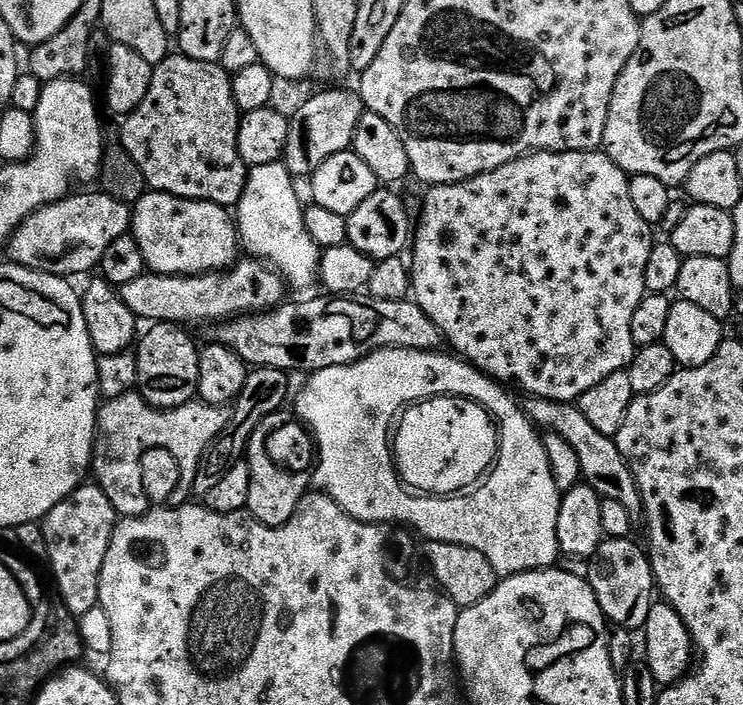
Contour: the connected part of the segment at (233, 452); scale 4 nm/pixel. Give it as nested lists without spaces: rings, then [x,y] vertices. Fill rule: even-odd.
[[[252,368],[246,378],[246,386],[242,386],[242,394],[234,402],[228,417],[228,425],[220,431],[216,441],[204,459],[198,462],[198,470],[194,474],[192,491],[197,497],[210,494],[210,489],[222,479],[234,465],[245,459],[248,440],[257,428],[265,423],[267,416],[272,416],[288,400],[289,373],[280,368]]]

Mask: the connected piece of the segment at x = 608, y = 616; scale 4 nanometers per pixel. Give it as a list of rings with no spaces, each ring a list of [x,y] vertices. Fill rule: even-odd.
[[[604,539],[596,553],[590,557],[586,579],[598,598],[598,606],[604,611],[605,620],[616,628],[629,630],[643,629],[646,618],[654,603],[654,581],[652,562],[643,547],[635,544],[635,539]]]

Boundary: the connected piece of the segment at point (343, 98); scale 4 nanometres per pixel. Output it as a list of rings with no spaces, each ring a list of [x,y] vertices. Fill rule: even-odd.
[[[328,88],[325,92],[314,93],[296,113],[291,113],[288,122],[282,163],[288,167],[290,175],[294,178],[311,178],[318,166],[326,162],[326,158],[349,151],[354,142],[354,130],[358,130],[358,118],[362,118],[365,110],[359,91]]]

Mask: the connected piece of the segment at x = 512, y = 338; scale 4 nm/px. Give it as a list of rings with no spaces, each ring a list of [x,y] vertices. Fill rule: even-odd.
[[[597,150],[595,152],[529,152],[527,156],[520,156],[514,162],[506,162],[506,166],[498,166],[498,170],[490,170],[481,176],[464,180],[460,184],[437,184],[429,187],[425,191],[428,193],[424,196],[424,209],[420,212],[420,220],[418,216],[418,223],[414,228],[414,243],[410,248],[410,253],[412,252],[412,260],[410,256],[412,273],[411,295],[414,297],[414,303],[428,315],[433,329],[439,335],[441,332],[452,343],[453,349],[451,348],[451,351],[457,357],[463,358],[472,367],[480,369],[484,375],[492,377],[493,380],[499,382],[501,385],[509,386],[508,384],[517,384],[524,391],[524,394],[528,396],[557,400],[563,404],[571,404],[579,400],[582,394],[586,394],[586,390],[591,390],[592,387],[598,386],[598,382],[602,382],[602,378],[610,378],[610,374],[625,371],[630,361],[636,356],[637,347],[634,342],[634,334],[630,334],[630,322],[634,318],[634,310],[638,310],[638,302],[642,302],[642,298],[646,295],[644,287],[644,283],[646,282],[646,262],[650,262],[650,250],[654,243],[654,237],[652,237],[653,229],[642,218],[642,214],[638,214],[638,210],[634,210],[634,202],[630,202],[629,179],[629,173],[623,172],[610,159],[607,151],[604,150]]]

